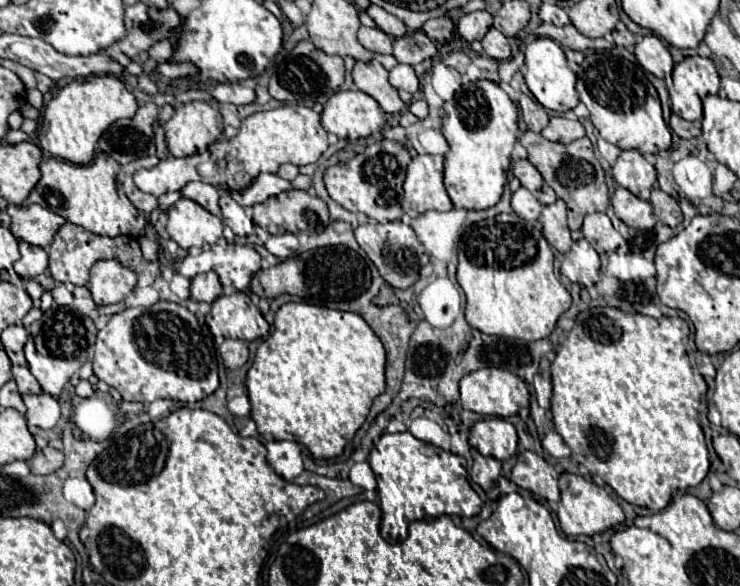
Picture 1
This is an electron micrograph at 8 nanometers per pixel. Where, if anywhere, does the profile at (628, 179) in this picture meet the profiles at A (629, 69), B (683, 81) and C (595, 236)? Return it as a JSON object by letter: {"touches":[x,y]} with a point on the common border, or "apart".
{"A":{"touches":[638,151]},"B":"apart","C":"apart"}

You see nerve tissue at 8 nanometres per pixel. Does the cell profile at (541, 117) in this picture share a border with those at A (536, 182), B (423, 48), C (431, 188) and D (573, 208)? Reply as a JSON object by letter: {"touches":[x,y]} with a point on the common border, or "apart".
{"A":"apart","B":"apart","C":"apart","D":{"touches":[533,131]}}

